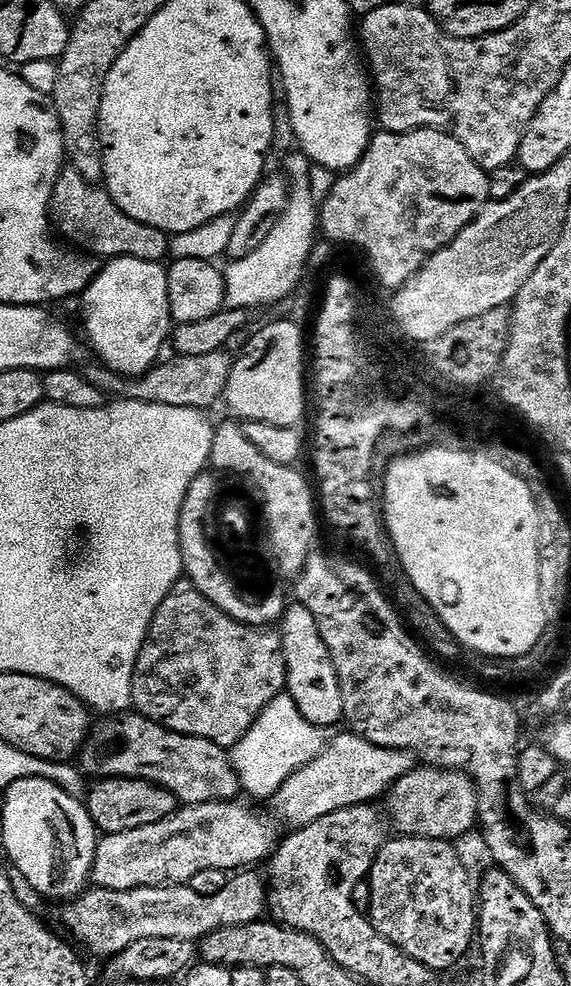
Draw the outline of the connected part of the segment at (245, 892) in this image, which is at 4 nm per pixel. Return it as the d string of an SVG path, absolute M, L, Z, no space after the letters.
M240 870L235 873L224 885L221 886L217 892L212 892L209 896L203 896L200 892L195 892L192 886L185 886L182 884L169 884L162 887L138 887L134 890L128 891L106 891L104 889L91 889L86 893L83 893L76 901L69 903L65 908L67 908L63 914L62 918L64 920L65 926L72 932L73 936L80 942L84 942L87 948L96 956L102 957L102 960L108 960L121 953L122 950L126 950L127 946L132 946L135 942L146 941L148 938L178 938L179 940L191 940L193 942L199 942L204 937L208 936L214 931L222 930L226 927L240 927L246 926L247 924L254 923L256 921L263 921L266 914L269 911L270 905L268 903L268 893L270 891L269 885L266 883L265 877L260 876L256 870Z

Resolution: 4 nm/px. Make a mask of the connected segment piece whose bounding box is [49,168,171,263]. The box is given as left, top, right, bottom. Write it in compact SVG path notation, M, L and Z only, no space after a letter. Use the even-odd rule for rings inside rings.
M73 168L63 169L56 180L49 213L53 227L58 228L65 241L70 240L81 251L104 260L134 257L161 263L171 251L171 239L166 232L130 218L113 202L107 189L89 183Z

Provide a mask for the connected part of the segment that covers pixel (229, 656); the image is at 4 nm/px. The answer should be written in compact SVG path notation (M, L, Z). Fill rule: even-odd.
M181 578L166 594L162 606L158 606L157 612L152 619L152 625L148 627L148 636L145 638L144 645L140 651L140 656L136 660L136 669L132 679L132 702L135 711L148 720L153 720L155 724L162 725L163 728L169 728L171 732L176 732L180 736L193 736L199 740L208 740L211 744L217 744L222 750L230 750L244 737L254 726L254 722L260 716L260 711L266 707L276 696L285 691L288 683L288 671L286 670L286 658L284 657L284 645L281 637L275 631L267 627L252 627L236 621L234 618L226 615L218 606L211 604L198 589L192 585L187 578Z

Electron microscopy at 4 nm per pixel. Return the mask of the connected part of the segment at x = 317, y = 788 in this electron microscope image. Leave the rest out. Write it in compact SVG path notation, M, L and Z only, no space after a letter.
M355 734L347 735L348 736L333 735L331 739L329 739L328 746L323 752L317 754L305 768L297 770L296 773L288 778L284 785L271 796L271 815L275 817L281 825L289 824L287 827L292 830L304 828L310 822L314 822L326 814L334 814L334 810L342 810L350 806L371 804L379 801L379 796L381 799L396 781L403 778L407 772L412 771L414 760L409 753L398 748L380 748L377 744L371 744L370 741L363 740L361 736Z

